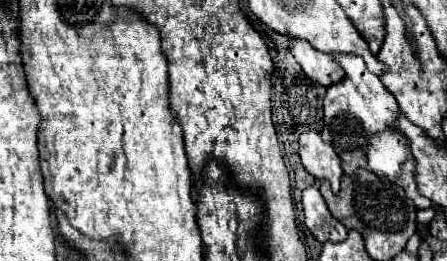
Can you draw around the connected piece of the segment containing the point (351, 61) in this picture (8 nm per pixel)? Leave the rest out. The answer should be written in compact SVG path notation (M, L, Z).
M333 55L333 59L345 69L345 79L331 85L323 99L325 127L321 135L325 143L331 143L331 147L337 151L337 155L341 157L341 167L347 175L353 175L357 169L385 175L389 181L401 183L405 195L409 195L417 209L429 209L431 201L417 191L417 185L413 181L415 159L409 151L409 139L405 139L401 131L393 129L393 119L399 111L395 97L385 89L381 79L365 67L361 57Z

